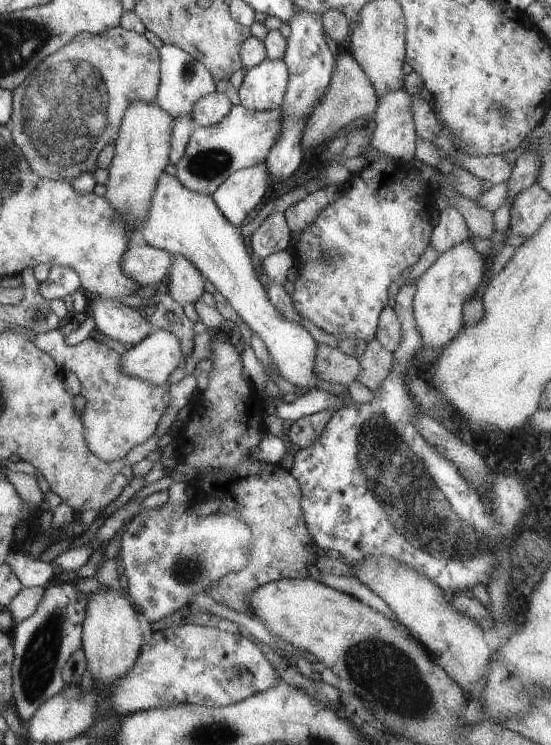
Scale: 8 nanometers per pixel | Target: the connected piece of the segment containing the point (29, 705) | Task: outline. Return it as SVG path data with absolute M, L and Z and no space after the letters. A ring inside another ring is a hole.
M58 582L46 586L36 612L11 629L15 657L11 668L13 678L14 711L19 720L28 725L41 704L61 692L65 682L62 671L66 661L83 646L83 620L88 595L74 588L75 583Z

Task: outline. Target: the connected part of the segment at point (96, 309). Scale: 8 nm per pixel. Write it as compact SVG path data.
M89 296L88 307L88 315L95 318L98 331L116 342L134 346L155 330L151 322L134 307L125 306L114 299Z

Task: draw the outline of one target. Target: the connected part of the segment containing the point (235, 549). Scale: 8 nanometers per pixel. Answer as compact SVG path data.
M167 502L161 506L154 508L144 508L138 511L125 525L124 532L121 535L121 549L118 555L122 556L122 564L124 566L124 575L127 578L129 595L134 598L134 602L140 606L139 608L145 614L147 614L149 621L155 622L170 616L172 612L178 612L181 608L188 605L188 600L196 594L202 593L207 586L210 586L213 582L216 582L220 577L227 575L231 572L242 571L247 565L249 558L251 557L251 542L253 541L253 534L248 523L244 519L232 516L231 514L224 513L224 511L218 511L205 516L197 516L192 511L192 504L188 503L172 503Z

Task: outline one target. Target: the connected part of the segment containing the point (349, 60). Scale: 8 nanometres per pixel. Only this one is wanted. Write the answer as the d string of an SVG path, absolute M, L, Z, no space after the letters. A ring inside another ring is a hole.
M336 51L335 53L336 73L331 76L329 87L325 90L323 98L315 106L313 114L306 121L306 126L301 136L303 156L308 150L312 151L318 146L322 147L327 142L330 142L343 127L358 118L362 118L362 116L370 116L376 122L379 102L371 80L366 76L366 73L352 54L339 54Z

